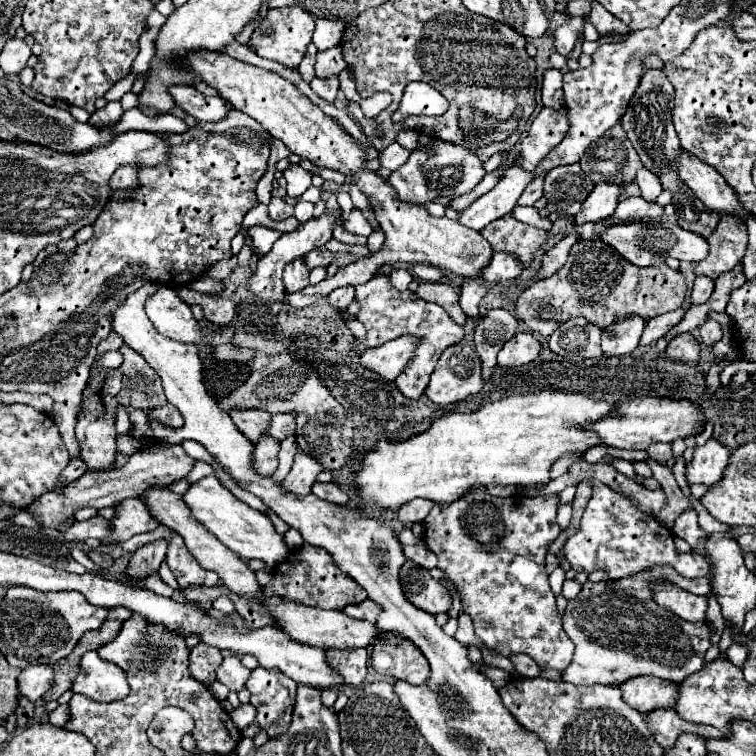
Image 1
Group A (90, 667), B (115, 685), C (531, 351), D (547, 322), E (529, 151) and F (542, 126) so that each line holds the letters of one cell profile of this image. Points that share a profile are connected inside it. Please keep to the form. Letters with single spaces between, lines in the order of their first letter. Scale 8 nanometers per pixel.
A B
C
D
E F

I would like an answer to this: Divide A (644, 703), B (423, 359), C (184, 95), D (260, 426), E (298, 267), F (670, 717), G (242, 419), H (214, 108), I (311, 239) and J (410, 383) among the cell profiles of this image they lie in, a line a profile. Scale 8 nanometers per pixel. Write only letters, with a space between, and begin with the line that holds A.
A
B J
C H
D G
E
F
I

